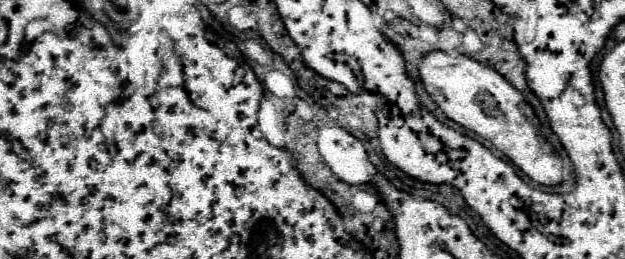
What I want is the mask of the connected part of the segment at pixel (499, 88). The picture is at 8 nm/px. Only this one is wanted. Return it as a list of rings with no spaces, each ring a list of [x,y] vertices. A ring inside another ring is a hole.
[[[432,50],[418,62],[418,76],[432,102],[446,114],[448,120],[472,130],[492,142],[498,152],[510,158],[536,184],[556,184],[562,178],[562,160],[554,154],[542,154],[538,130],[532,124],[532,112],[522,100],[522,94],[512,88],[494,68],[472,60],[468,54],[448,54]]]

